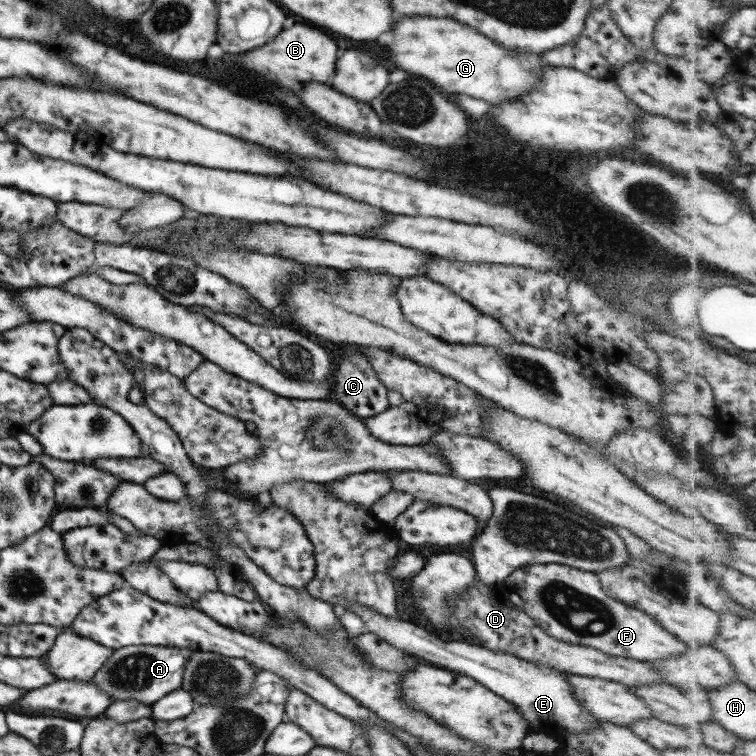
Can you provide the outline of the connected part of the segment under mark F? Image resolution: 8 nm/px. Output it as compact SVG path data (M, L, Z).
M561 563L526 565L511 574L511 586L519 594L525 590L525 602L517 602L515 606L532 618L547 636L559 642L647 662L671 658L689 648L648 614L605 595L595 573Z

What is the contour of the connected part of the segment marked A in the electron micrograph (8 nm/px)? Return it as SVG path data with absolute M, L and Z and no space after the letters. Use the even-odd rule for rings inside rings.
M132 645L116 649L97 669L92 682L111 701L135 700L153 705L159 698L180 688L185 661L192 651L174 647Z

